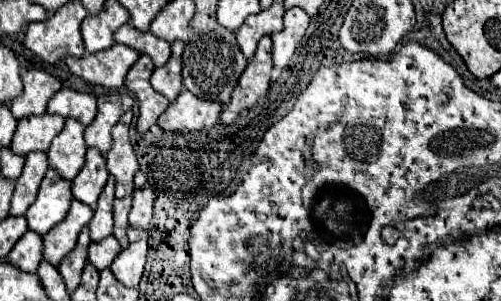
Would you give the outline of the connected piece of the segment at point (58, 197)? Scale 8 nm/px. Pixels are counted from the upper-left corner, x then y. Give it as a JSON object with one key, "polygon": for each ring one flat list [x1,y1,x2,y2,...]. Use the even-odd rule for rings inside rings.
{"polygon":[[49,169,35,203,25,213,29,229,45,235,49,229,53,229,65,219,71,199,71,183,63,181,53,169]]}

